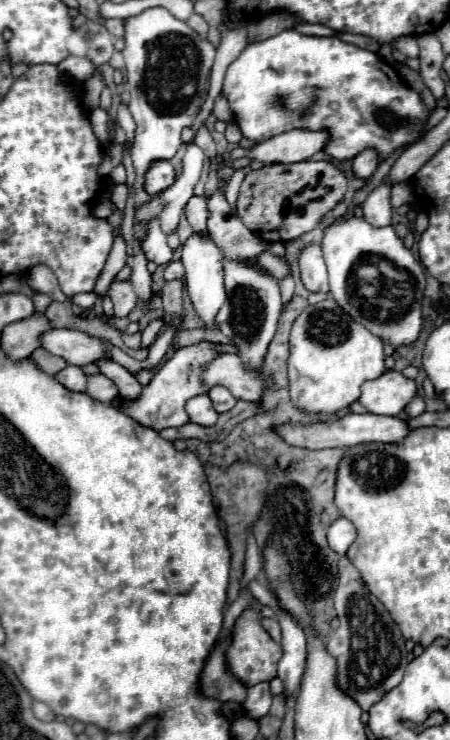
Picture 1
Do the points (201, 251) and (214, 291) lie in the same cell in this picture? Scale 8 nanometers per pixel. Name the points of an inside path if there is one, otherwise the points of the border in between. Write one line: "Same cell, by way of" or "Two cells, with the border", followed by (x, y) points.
Same cell, by way of (203, 271)

